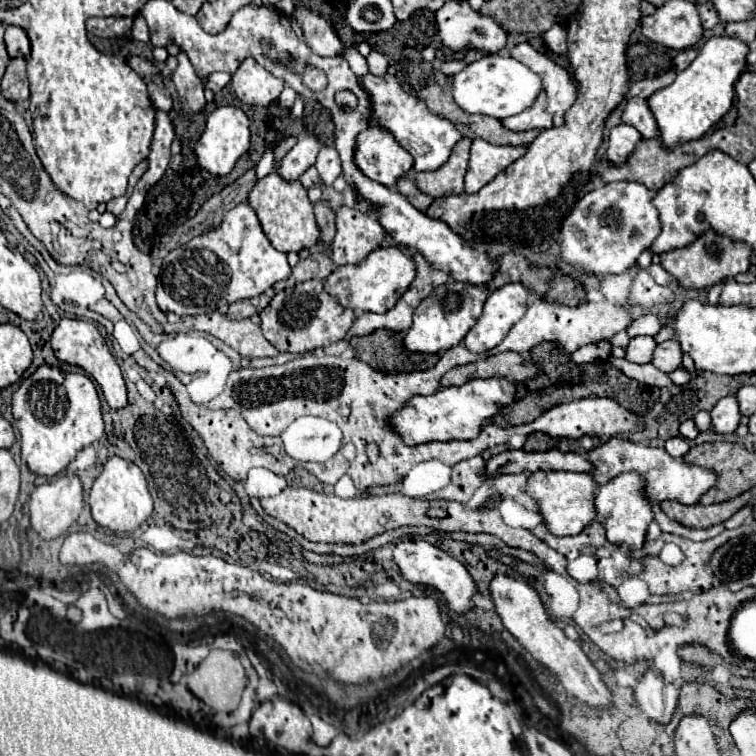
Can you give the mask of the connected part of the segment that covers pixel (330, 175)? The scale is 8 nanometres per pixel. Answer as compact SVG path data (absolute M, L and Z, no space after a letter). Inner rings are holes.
M323 147L317 155L315 163L319 171L319 179L323 185L333 185L333 181L341 175L341 159L333 147Z

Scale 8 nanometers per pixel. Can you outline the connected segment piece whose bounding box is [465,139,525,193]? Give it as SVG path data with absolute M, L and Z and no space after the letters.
M473 139L469 167L465 175L465 193L477 193L485 187L497 173L505 171L511 163L525 155L525 147L501 147L491 145L485 139Z

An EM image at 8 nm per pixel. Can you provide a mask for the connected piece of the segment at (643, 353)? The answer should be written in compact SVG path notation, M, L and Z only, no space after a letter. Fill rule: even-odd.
M635 337L629 341L629 345L625 349L625 359L633 361L633 363L649 363L655 345L657 343L653 341L653 337Z

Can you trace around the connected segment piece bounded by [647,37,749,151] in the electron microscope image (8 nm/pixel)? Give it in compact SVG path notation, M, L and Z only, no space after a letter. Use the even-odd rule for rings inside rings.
M711 37L701 49L695 61L681 71L675 81L653 93L647 103L657 121L659 141L663 149L671 151L685 141L699 139L711 125L715 125L733 105L735 81L739 79L749 47L735 37Z

